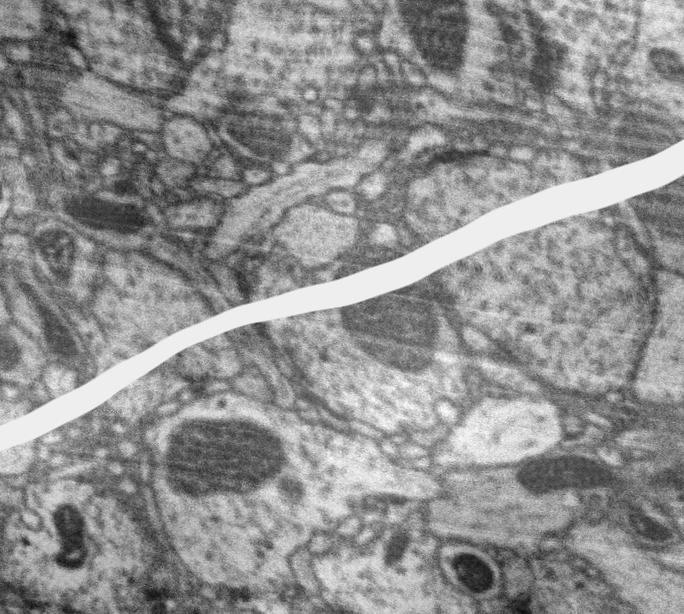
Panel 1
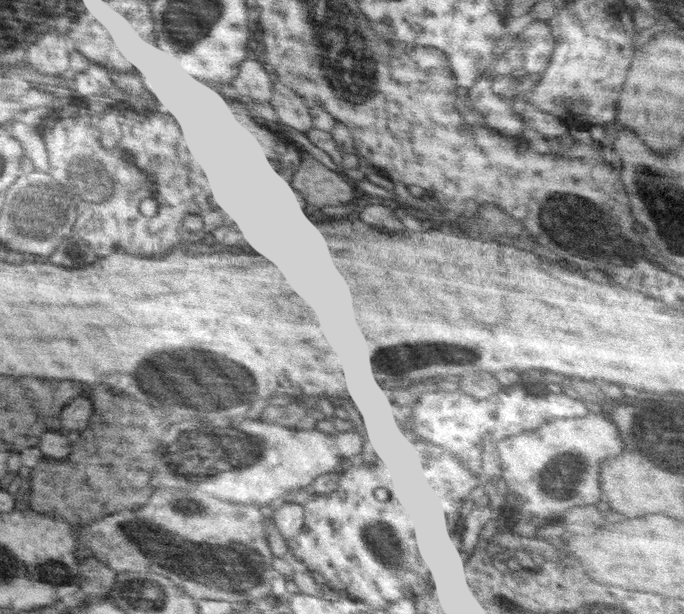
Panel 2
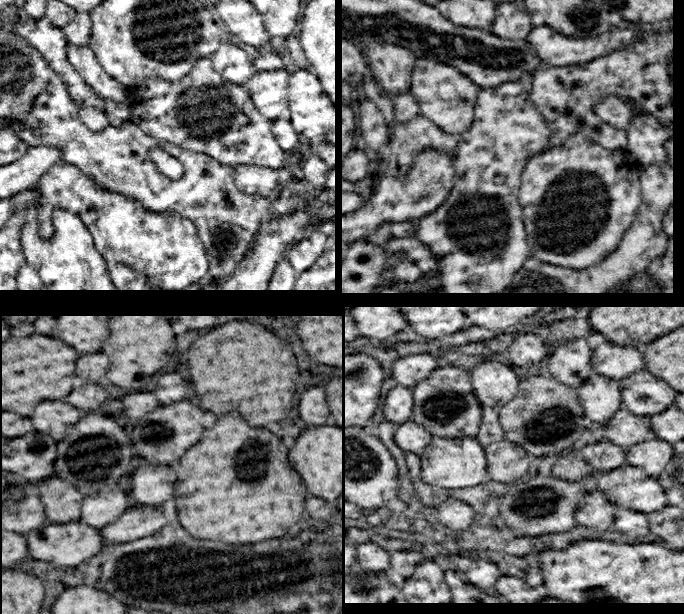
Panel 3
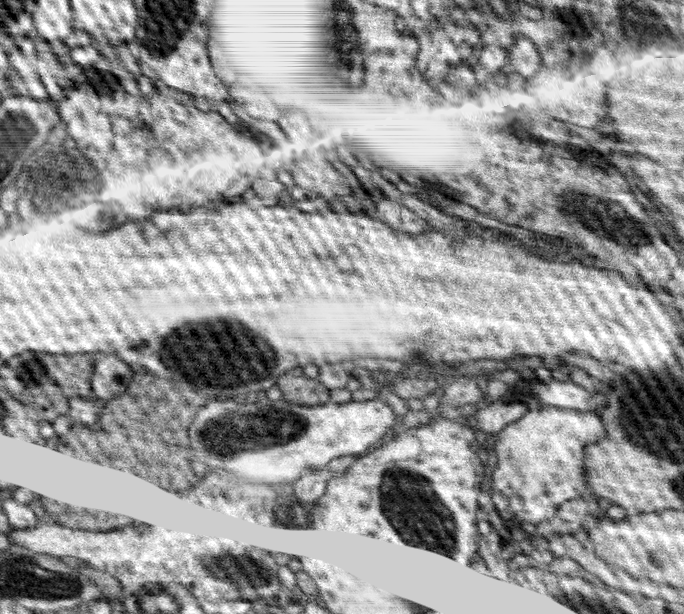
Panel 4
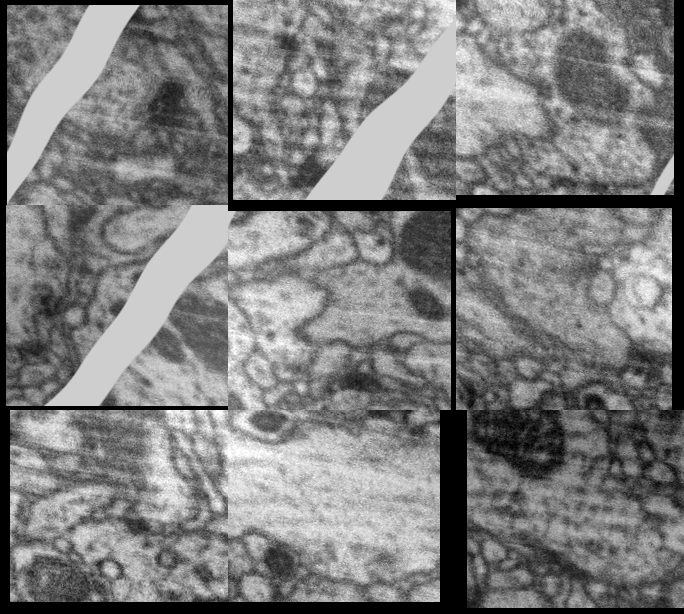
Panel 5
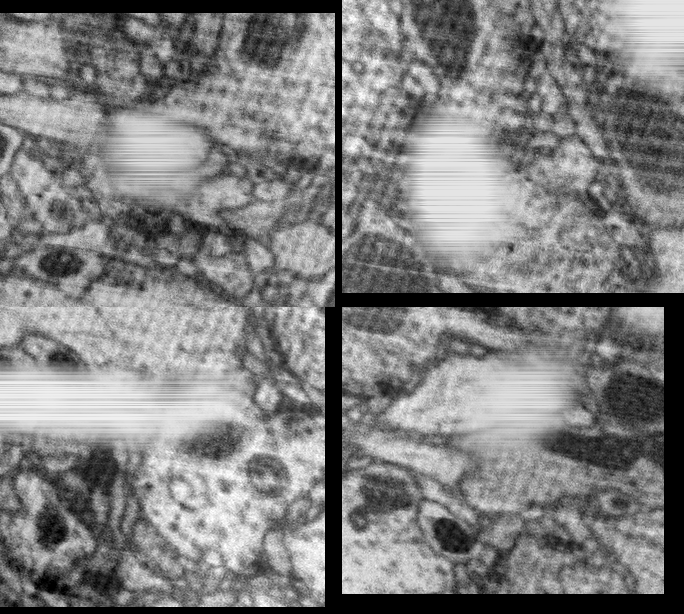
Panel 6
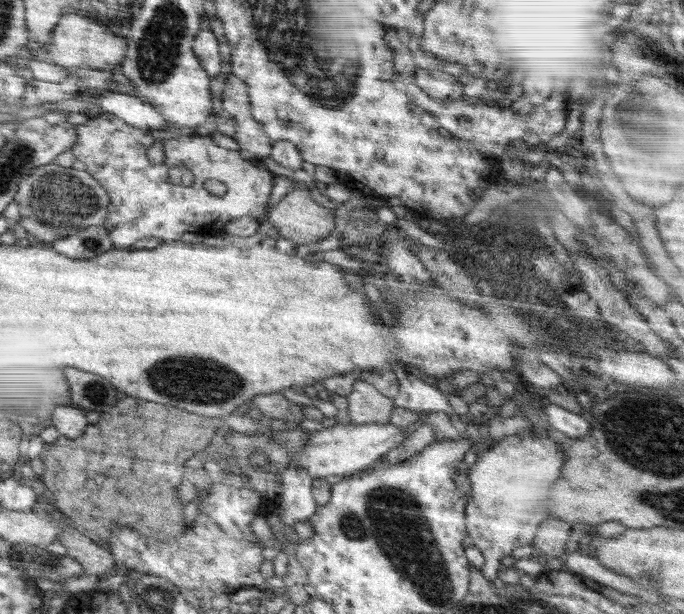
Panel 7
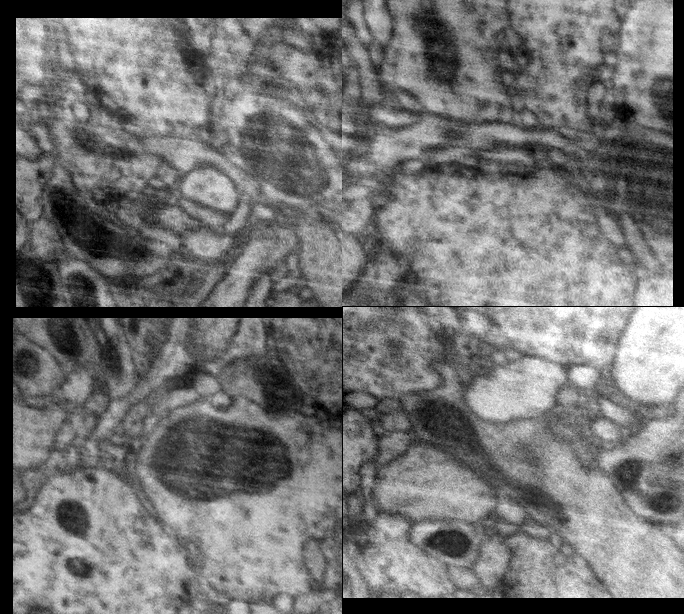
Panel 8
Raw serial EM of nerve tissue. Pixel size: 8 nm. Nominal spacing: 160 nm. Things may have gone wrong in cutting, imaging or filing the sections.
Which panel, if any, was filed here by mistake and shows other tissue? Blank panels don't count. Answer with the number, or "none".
3

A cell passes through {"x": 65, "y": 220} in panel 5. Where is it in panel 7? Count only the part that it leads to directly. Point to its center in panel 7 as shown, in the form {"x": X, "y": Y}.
{"x": 297, "y": 503}

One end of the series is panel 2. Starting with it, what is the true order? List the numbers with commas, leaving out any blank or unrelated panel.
2, 4, 7, 5, 6, 1, 8

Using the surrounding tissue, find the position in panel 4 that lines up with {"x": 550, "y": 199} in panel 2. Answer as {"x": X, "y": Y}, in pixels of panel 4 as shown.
{"x": 556, "y": 181}

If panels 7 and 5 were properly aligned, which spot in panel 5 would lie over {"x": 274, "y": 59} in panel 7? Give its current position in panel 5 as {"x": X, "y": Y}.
{"x": 496, "y": 450}

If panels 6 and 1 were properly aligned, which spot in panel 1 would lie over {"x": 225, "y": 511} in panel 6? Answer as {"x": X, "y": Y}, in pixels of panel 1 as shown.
{"x": 248, "y": 528}

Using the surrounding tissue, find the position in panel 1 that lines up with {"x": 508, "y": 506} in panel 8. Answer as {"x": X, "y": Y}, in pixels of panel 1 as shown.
{"x": 515, "y": 536}

